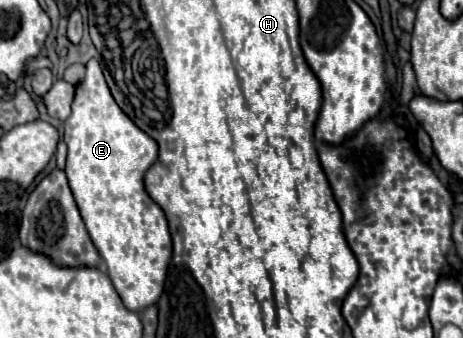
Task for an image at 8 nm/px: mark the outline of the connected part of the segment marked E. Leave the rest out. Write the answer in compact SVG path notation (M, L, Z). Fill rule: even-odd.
M96 59L86 63L86 75L76 85L64 141L70 149L64 171L92 243L108 267L108 277L130 311L146 309L158 301L172 257L164 211L144 189L144 173L158 159L158 143L116 105Z

